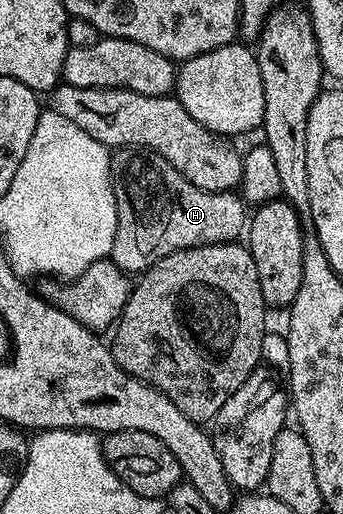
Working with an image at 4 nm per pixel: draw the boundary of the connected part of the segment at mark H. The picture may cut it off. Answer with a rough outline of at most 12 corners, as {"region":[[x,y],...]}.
{"region":[[114,150],[111,258],[140,276],[232,243],[240,194],[199,189],[151,151]]}

